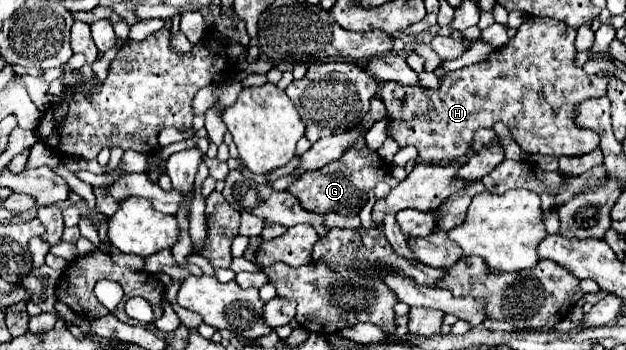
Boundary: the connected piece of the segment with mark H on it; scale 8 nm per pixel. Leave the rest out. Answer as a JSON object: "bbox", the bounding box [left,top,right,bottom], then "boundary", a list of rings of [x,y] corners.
{"bbox":[381,17,607,163],"boundary":[[[531,17],[529,21],[525,21],[517,35],[513,39],[509,39],[509,43],[497,51],[491,53],[489,59],[481,61],[481,63],[475,63],[471,67],[463,67],[459,71],[453,71],[453,73],[447,73],[443,79],[441,79],[441,87],[439,89],[425,89],[425,87],[397,87],[397,83],[385,83],[381,87],[381,99],[385,101],[385,107],[387,107],[387,115],[391,117],[391,123],[389,123],[389,137],[393,137],[399,147],[407,147],[407,145],[413,145],[417,147],[419,151],[419,157],[423,161],[429,161],[429,163],[439,163],[439,161],[455,161],[457,157],[463,157],[469,149],[471,149],[471,139],[473,139],[473,133],[481,127],[493,127],[493,123],[501,121],[505,125],[509,125],[509,131],[515,139],[515,143],[527,151],[527,153],[539,153],[539,155],[551,155],[551,157],[581,157],[593,149],[599,147],[599,139],[597,139],[597,133],[593,131],[579,131],[575,119],[573,119],[573,107],[577,105],[577,101],[581,103],[581,99],[591,99],[591,97],[597,97],[597,95],[605,95],[607,93],[607,77],[603,73],[597,73],[597,75],[587,75],[581,67],[575,67],[575,55],[577,55],[577,49],[575,49],[575,31],[565,25],[563,21],[555,21],[555,19],[539,19],[539,17]]]}

